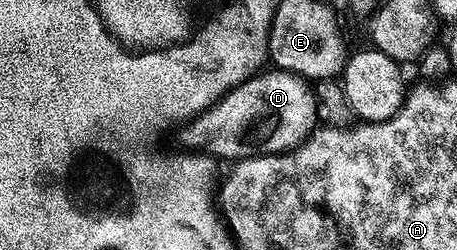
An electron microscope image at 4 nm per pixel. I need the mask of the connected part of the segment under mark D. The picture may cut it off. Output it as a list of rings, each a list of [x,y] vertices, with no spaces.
[[[260,71],[236,89],[230,89],[217,104],[180,128],[182,146],[234,163],[252,155],[287,153],[303,144],[320,120],[314,88],[296,73],[267,72]]]

